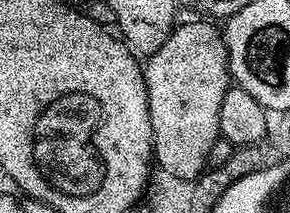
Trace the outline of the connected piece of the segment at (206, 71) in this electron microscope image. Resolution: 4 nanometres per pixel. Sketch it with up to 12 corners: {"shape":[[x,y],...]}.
{"shape":[[178,23],[143,64],[156,167],[192,180],[231,86],[222,29]]}

